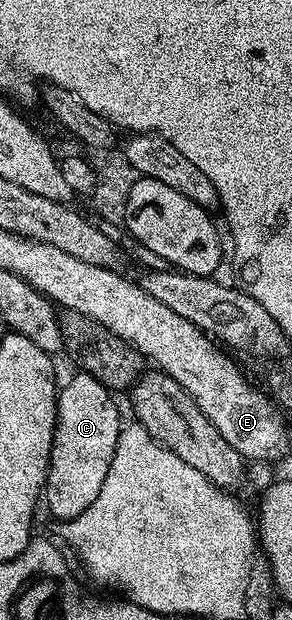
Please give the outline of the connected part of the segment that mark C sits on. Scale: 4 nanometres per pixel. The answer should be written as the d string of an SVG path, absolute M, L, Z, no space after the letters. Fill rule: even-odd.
M77 371L70 384L59 389L56 397L56 429L50 450L48 473L42 489L42 504L57 522L73 520L98 498L110 462L118 446L122 421L113 393L89 372Z

